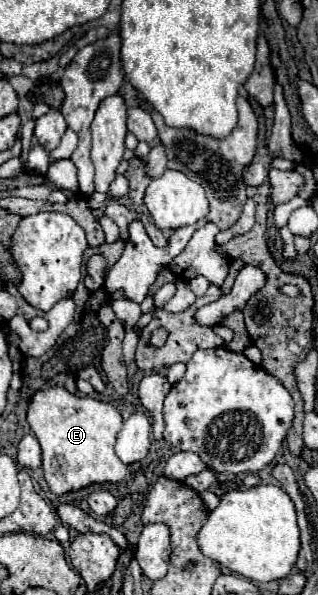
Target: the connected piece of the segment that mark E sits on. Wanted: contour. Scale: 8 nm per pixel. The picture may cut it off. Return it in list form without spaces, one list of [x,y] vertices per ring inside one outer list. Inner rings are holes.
[[[49,387],[31,397],[27,421],[41,443],[45,481],[55,495],[79,491],[93,483],[119,483],[125,479],[127,467],[113,451],[123,419],[111,403],[77,397],[63,387]]]

